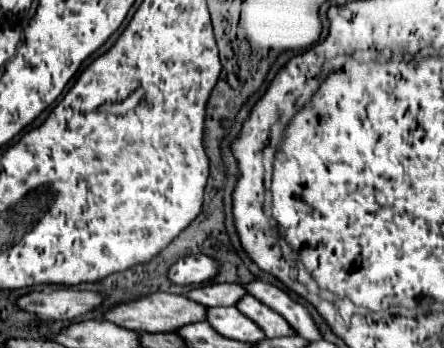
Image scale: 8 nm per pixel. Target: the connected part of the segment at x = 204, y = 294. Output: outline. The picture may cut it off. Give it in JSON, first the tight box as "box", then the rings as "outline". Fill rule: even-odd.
{"box":[187,284,247,308],"outline":[[[207,284],[203,288],[191,290],[187,296],[207,308],[211,306],[235,306],[247,290],[241,284]]]}

